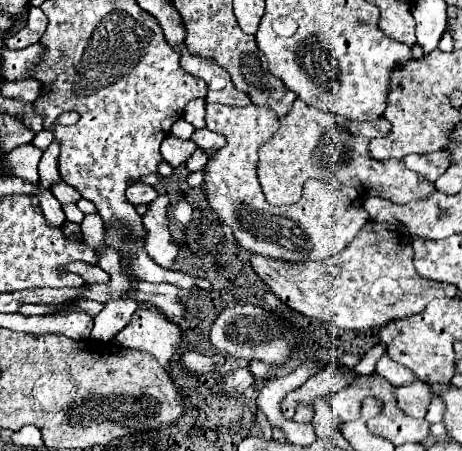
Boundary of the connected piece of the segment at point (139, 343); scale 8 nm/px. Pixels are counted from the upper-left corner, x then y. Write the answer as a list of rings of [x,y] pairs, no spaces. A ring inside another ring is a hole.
[[[142,304],[132,314],[128,326],[113,338],[113,342],[117,346],[152,354],[158,364],[168,370],[172,358],[178,354],[184,342],[184,334],[158,308]]]

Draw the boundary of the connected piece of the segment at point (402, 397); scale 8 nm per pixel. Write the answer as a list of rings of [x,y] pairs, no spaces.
[[[416,380],[414,384],[400,386],[394,390],[398,398],[398,406],[409,416],[424,418],[432,400],[432,388],[426,382]]]

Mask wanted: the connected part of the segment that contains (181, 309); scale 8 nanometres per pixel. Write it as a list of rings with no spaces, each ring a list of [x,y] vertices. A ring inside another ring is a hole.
[[[140,282],[136,286],[136,300],[152,306],[160,306],[160,310],[174,320],[181,320],[187,314],[185,306],[180,302],[180,288],[174,284],[152,284]]]

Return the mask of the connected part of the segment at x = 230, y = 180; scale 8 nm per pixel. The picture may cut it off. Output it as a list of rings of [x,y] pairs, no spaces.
[[[206,104],[206,128],[212,132],[224,134],[228,138],[228,144],[220,148],[206,164],[206,178],[204,178],[204,190],[210,200],[210,206],[214,212],[232,228],[234,238],[250,252],[260,254],[264,258],[280,258],[284,262],[306,262],[306,260],[322,260],[330,258],[330,254],[338,254],[344,250],[356,234],[360,234],[362,226],[366,226],[368,212],[362,206],[362,196],[354,190],[348,188],[336,180],[324,182],[324,180],[308,180],[304,182],[304,194],[298,204],[292,206],[272,206],[264,198],[262,186],[258,182],[258,152],[260,146],[272,134],[276,134],[276,128],[280,126],[278,116],[274,110],[262,108],[262,106],[246,106],[246,108],[232,108],[232,106],[220,106],[220,104]]]

